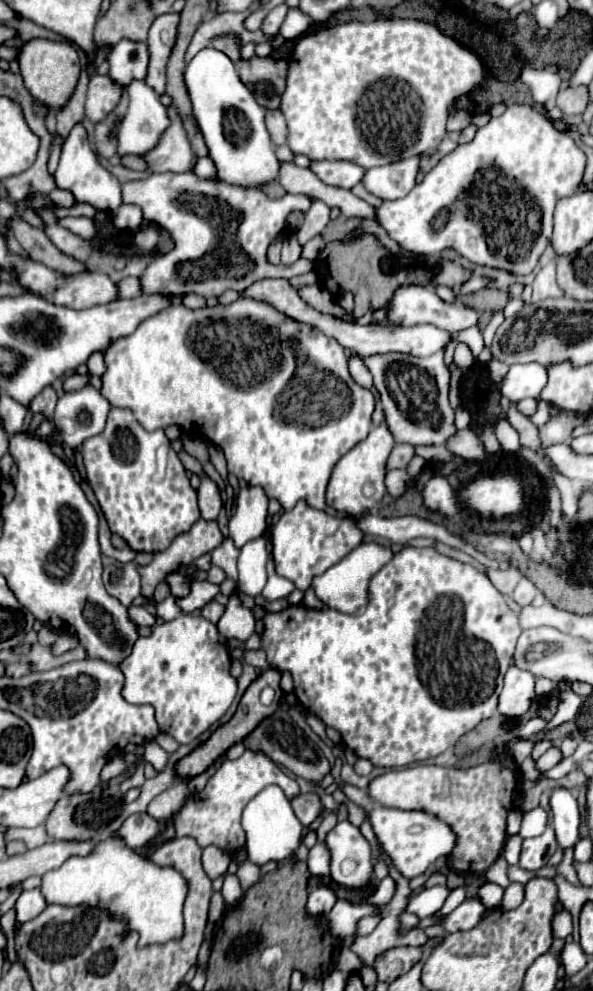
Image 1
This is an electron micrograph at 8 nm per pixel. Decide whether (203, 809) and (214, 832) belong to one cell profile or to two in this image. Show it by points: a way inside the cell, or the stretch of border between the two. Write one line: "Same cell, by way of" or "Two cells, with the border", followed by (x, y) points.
Same cell, by way of (218, 818)

